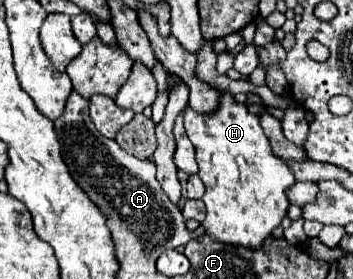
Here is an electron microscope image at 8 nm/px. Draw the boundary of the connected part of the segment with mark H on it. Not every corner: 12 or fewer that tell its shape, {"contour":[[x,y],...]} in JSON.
{"contour":[[221,91],[185,107],[207,235],[257,249],[287,215],[289,165]]}

